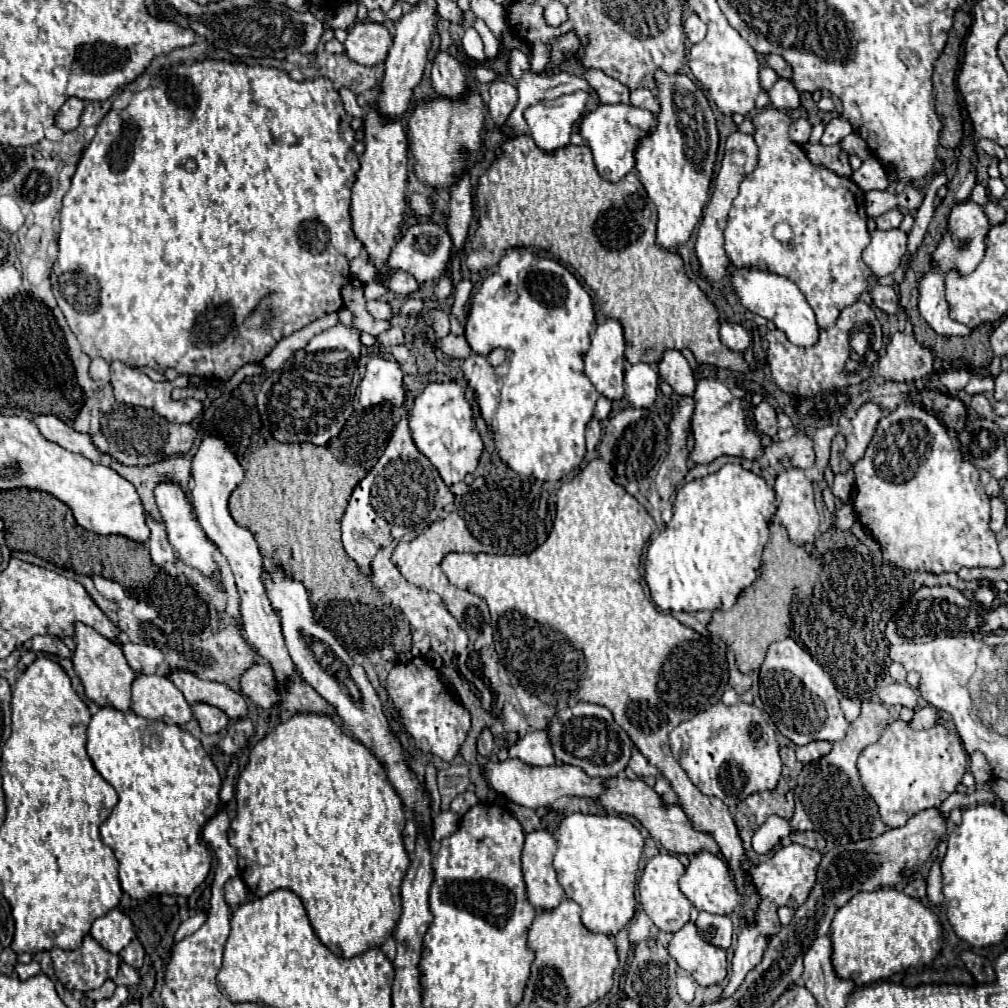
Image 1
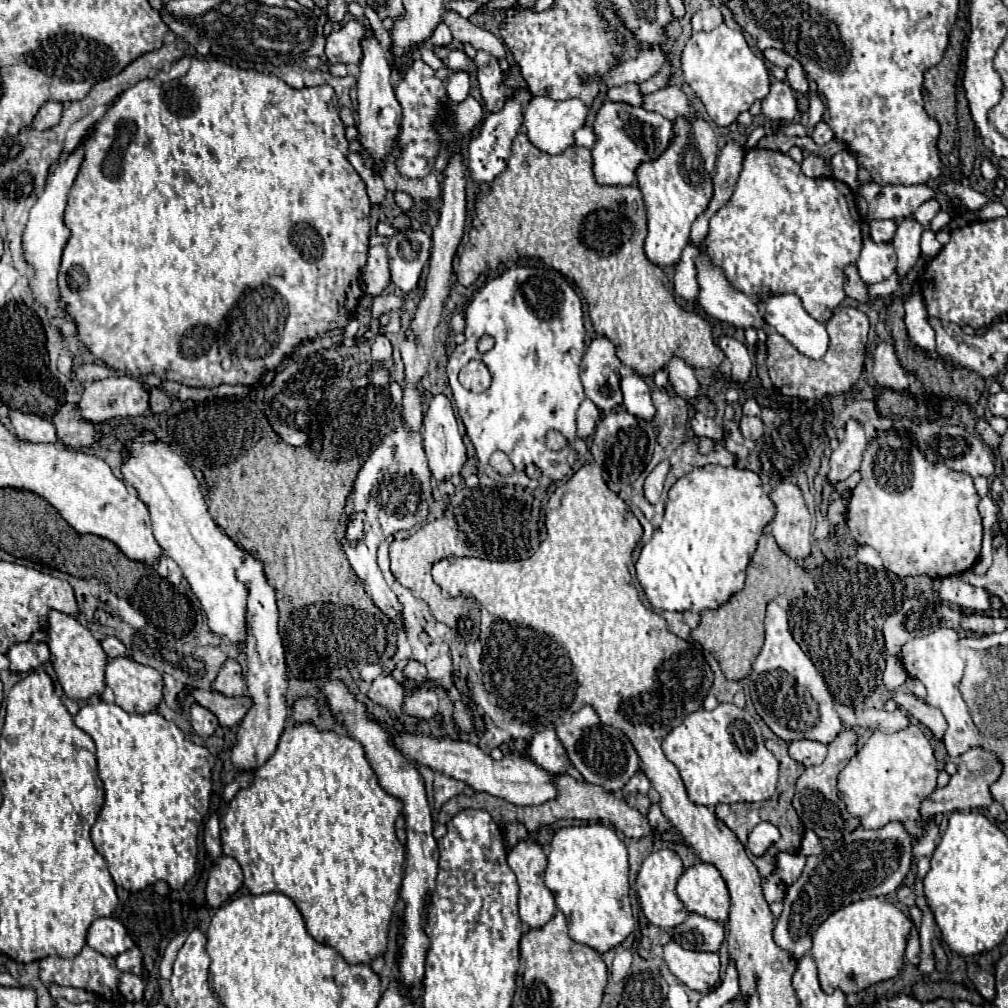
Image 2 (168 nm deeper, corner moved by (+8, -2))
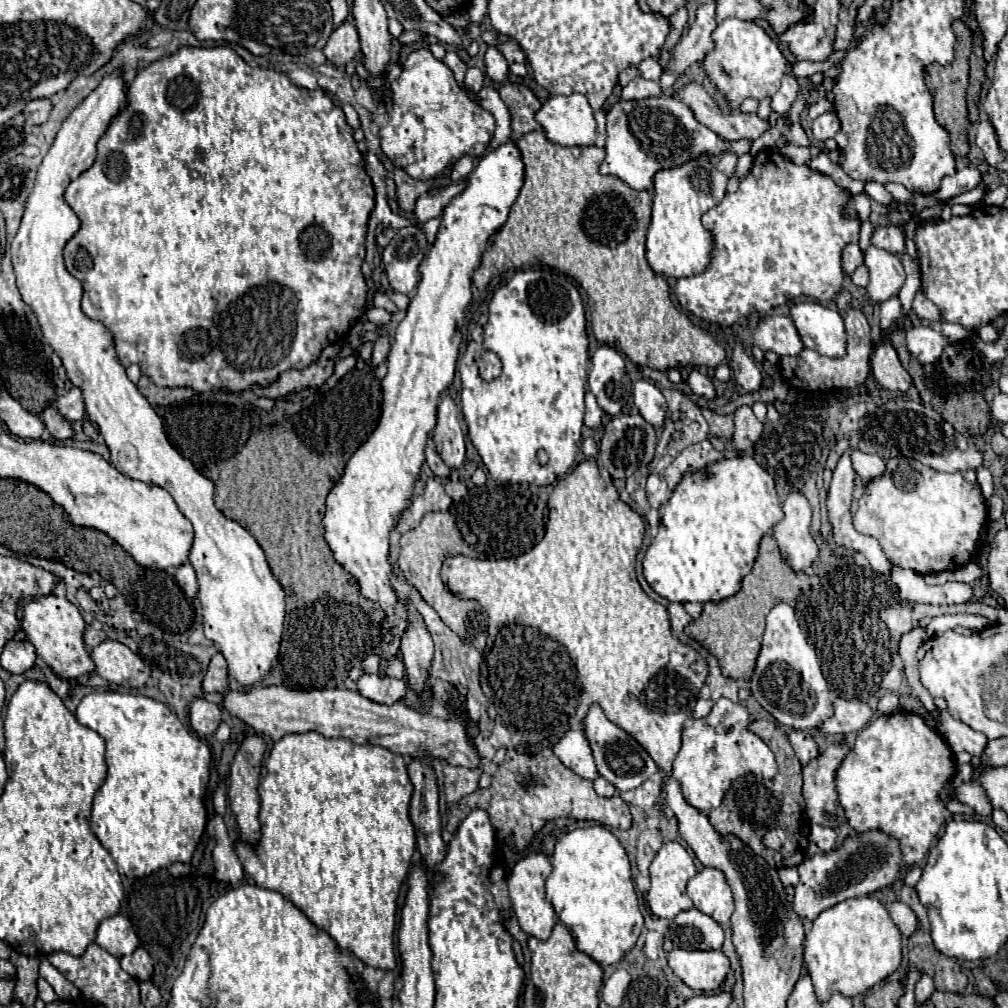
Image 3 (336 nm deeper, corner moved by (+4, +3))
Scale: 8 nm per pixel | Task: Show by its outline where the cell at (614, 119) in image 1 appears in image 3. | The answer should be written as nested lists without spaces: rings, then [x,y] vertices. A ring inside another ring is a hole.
[[[673,96],[647,98],[639,102],[619,100],[607,112],[607,142],[601,174],[617,176],[633,190],[651,190],[653,174],[661,168],[679,166],[699,154],[707,154],[709,158],[713,158],[723,151],[732,151],[741,156],[747,154],[749,148],[751,140],[725,142],[715,136],[715,132],[699,124],[691,110]]]

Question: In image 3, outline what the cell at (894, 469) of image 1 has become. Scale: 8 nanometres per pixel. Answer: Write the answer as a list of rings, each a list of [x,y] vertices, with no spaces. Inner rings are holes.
[[[903,456],[885,460],[885,472],[879,478],[873,478],[863,496],[859,498],[859,510],[853,518],[855,530],[879,540],[887,558],[903,568],[911,568],[919,574],[931,572],[953,572],[963,564],[971,562],[977,554],[981,528],[987,518],[987,502],[977,484],[967,482],[961,472],[937,472],[919,464],[917,460],[907,460]]]

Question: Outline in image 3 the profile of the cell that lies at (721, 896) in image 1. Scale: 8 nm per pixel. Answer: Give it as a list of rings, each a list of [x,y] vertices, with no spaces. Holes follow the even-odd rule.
[[[703,868],[697,872],[687,884],[687,894],[697,910],[709,914],[719,924],[729,922],[733,914],[733,892],[721,870]]]

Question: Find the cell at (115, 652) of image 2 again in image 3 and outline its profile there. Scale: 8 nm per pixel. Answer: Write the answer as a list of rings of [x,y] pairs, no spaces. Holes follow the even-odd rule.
[[[91,626],[85,630],[85,644],[87,644],[89,650],[95,648],[95,646],[99,646],[103,640],[107,640],[107,634],[103,630],[95,630]]]

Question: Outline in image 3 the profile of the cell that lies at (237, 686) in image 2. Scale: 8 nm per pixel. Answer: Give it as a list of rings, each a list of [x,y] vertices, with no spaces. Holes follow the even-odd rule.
[[[217,652],[211,658],[209,670],[203,680],[203,692],[225,692],[229,686],[229,676],[227,676],[227,660],[223,658],[221,652]]]

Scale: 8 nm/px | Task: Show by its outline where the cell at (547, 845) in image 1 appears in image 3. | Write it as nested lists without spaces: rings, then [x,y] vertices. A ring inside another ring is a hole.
[[[531,852],[519,862],[515,862],[509,874],[509,898],[513,904],[513,912],[519,920],[519,926],[523,932],[527,932],[529,936],[537,936],[539,940],[547,940],[553,926],[557,924],[557,914],[551,908],[551,902],[545,898],[545,880],[549,874],[551,874],[551,862],[541,852]]]

